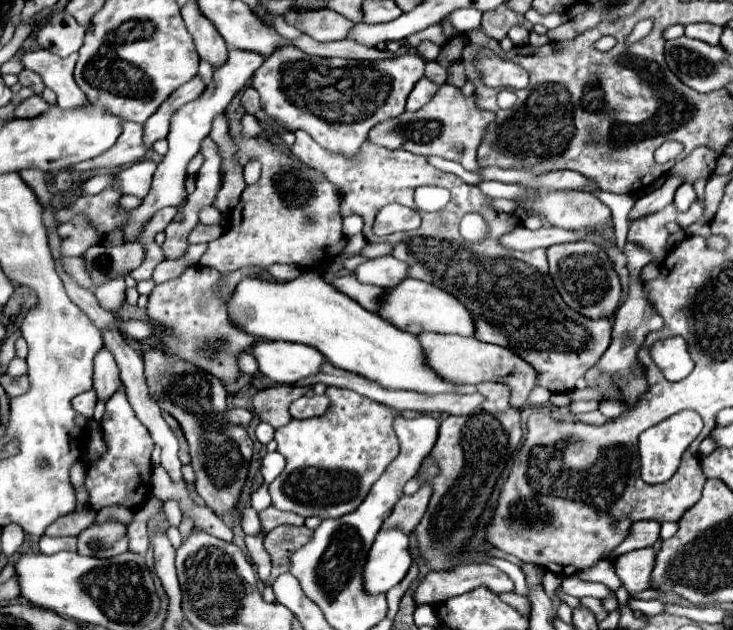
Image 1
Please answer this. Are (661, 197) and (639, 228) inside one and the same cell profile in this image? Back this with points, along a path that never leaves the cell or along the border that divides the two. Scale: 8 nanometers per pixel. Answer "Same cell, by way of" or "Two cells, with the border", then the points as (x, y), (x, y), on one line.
Two cells, with the border (630, 220), (639, 219), (645, 217), (646, 215), (654, 214), (656, 211), (662, 210), (664, 207), (666, 207), (666, 205), (669, 205), (673, 202)

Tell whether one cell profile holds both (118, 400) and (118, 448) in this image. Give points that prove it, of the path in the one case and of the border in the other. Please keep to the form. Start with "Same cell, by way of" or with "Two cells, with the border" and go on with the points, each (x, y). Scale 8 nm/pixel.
Same cell, by way of (121, 426)

